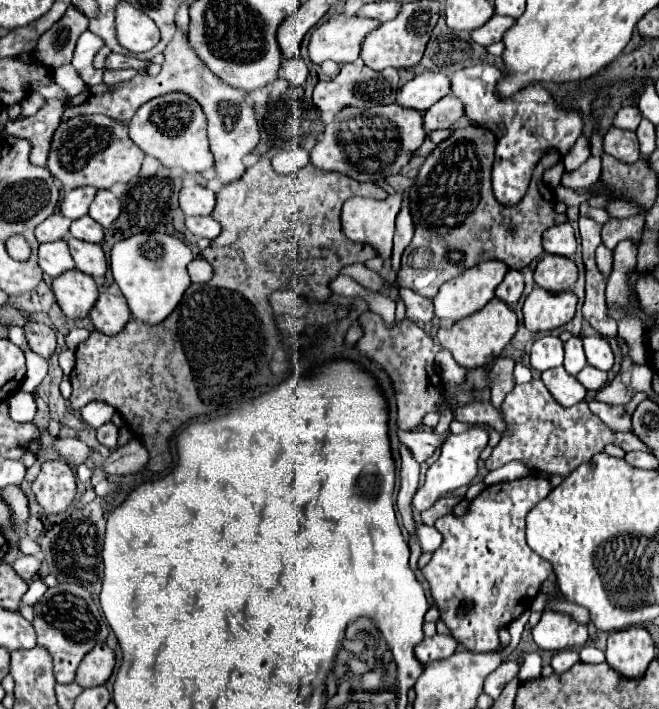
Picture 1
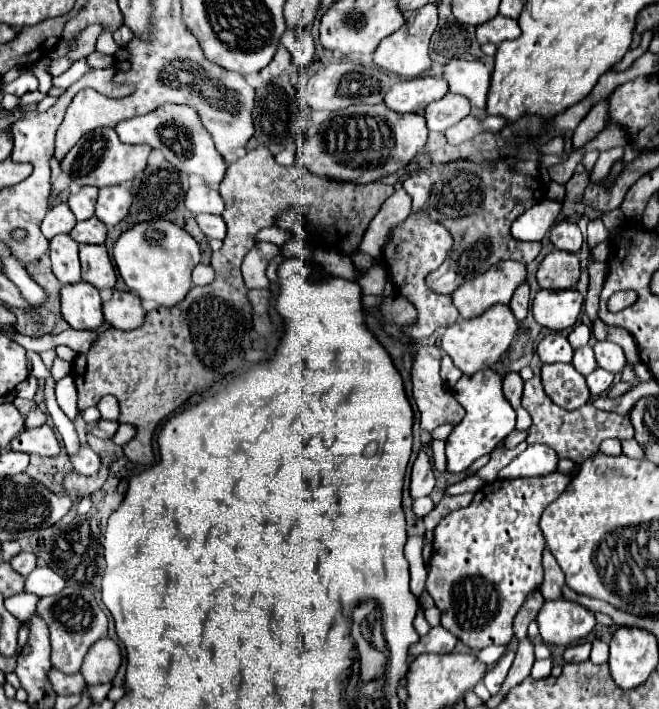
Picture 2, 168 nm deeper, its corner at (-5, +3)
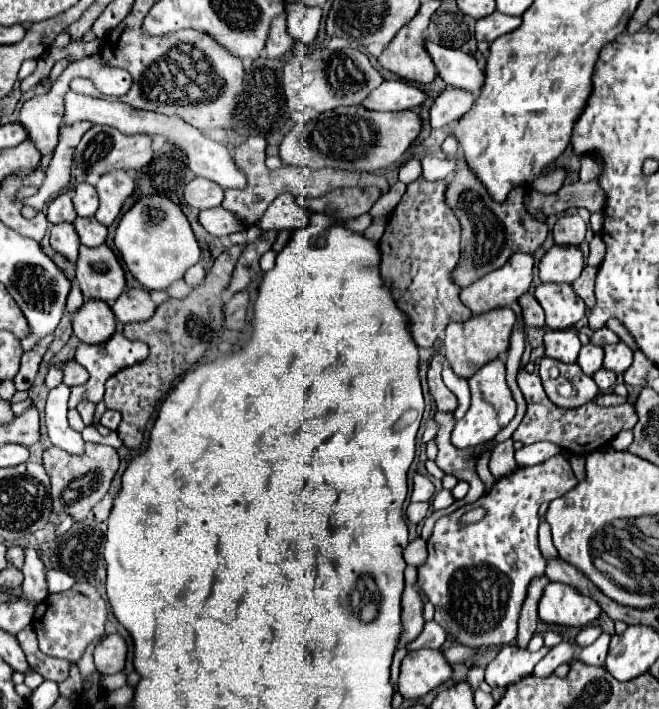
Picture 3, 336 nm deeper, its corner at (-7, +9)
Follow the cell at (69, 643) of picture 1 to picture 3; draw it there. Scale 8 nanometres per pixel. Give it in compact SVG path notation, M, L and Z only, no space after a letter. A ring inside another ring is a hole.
M75 583L63 593L51 593L43 603L37 605L33 617L33 629L39 639L39 649L45 655L61 657L67 661L79 661L85 647L95 639L105 635L107 605L99 591L89 583Z

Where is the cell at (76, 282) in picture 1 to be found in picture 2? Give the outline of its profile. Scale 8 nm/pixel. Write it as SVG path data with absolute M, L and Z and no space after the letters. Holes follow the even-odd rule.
M87 281L63 285L61 315L73 329L97 329L103 325L99 291Z

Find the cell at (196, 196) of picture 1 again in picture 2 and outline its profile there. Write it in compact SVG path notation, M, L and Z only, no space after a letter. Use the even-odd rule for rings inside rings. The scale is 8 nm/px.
M203 183L203 185L189 187L189 191L185 195L185 207L193 215L199 215L199 213L215 213L215 215L219 215L223 211L223 201L221 201L219 191L211 189L209 185Z

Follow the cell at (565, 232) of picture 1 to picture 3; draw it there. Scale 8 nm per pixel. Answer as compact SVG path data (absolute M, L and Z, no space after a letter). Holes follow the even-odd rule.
M563 215L553 227L557 245L581 245L585 239L585 221L579 215Z

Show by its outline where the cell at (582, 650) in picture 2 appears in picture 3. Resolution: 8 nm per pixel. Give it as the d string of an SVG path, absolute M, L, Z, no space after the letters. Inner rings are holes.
M587 625L587 627L583 627L583 629L577 633L577 639L575 639L575 641L577 641L581 647L587 647L587 645L591 645L601 633L603 633L603 631L601 631L599 625Z

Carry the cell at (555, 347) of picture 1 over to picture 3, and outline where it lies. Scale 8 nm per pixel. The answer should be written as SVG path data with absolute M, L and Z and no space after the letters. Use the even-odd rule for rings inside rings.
M571 329L561 331L547 331L545 333L545 355L559 359L563 363L575 363L581 349L581 341L577 333Z

